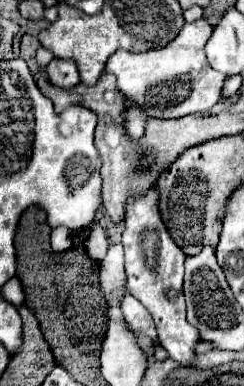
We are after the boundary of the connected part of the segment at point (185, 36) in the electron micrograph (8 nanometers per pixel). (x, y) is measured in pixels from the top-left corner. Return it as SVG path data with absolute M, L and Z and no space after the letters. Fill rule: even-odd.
M205 19L185 23L179 35L165 47L145 53L131 53L123 49L115 51L107 59L103 73L115 75L119 91L133 103L139 103L141 111L149 117L177 119L191 113L209 111L219 101L219 93L225 81L221 73L211 69L203 51L211 33L213 27Z

